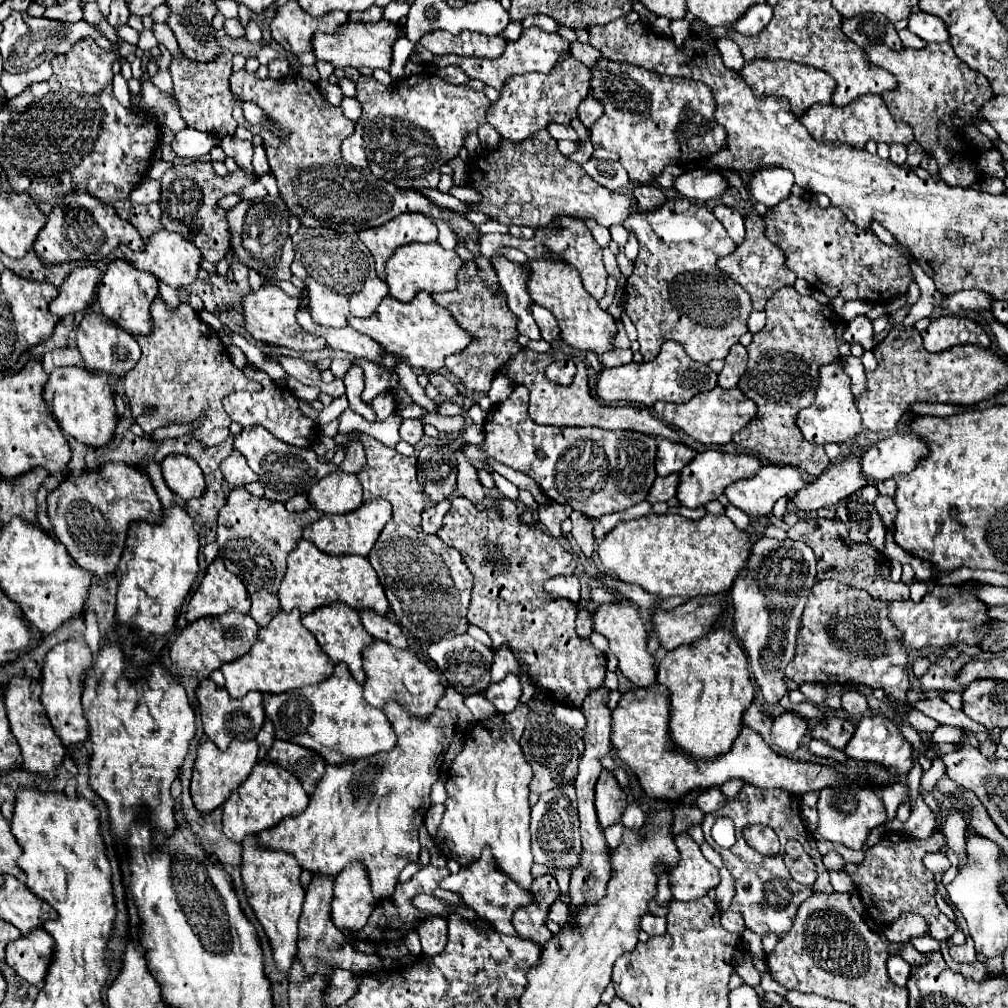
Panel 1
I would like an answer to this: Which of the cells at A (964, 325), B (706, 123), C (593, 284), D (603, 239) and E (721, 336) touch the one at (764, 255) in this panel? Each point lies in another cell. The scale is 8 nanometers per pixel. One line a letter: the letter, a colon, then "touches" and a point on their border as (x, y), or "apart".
A: apart
B: apart
C: apart
D: apart
E: touches (732, 279)

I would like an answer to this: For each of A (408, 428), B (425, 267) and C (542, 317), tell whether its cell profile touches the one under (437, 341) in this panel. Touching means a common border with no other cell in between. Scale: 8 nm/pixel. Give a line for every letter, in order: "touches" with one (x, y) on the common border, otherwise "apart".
A: apart
B: touches (410, 299)
C: apart

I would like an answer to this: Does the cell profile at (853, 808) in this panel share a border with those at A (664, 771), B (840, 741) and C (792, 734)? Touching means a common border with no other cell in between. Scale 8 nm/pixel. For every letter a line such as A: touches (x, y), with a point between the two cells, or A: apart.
A: touches (838, 786)
B: apart
C: apart

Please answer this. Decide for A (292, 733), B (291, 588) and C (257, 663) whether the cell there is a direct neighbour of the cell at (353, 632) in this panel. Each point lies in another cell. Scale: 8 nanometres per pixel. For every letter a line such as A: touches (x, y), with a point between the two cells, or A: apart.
A: touches (350, 672)
B: touches (331, 604)
C: touches (316, 640)

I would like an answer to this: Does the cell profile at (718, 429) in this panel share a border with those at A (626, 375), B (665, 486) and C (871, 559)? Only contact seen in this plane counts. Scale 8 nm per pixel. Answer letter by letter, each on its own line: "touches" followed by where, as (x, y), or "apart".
A: touches (683, 402)
B: apart
C: apart

